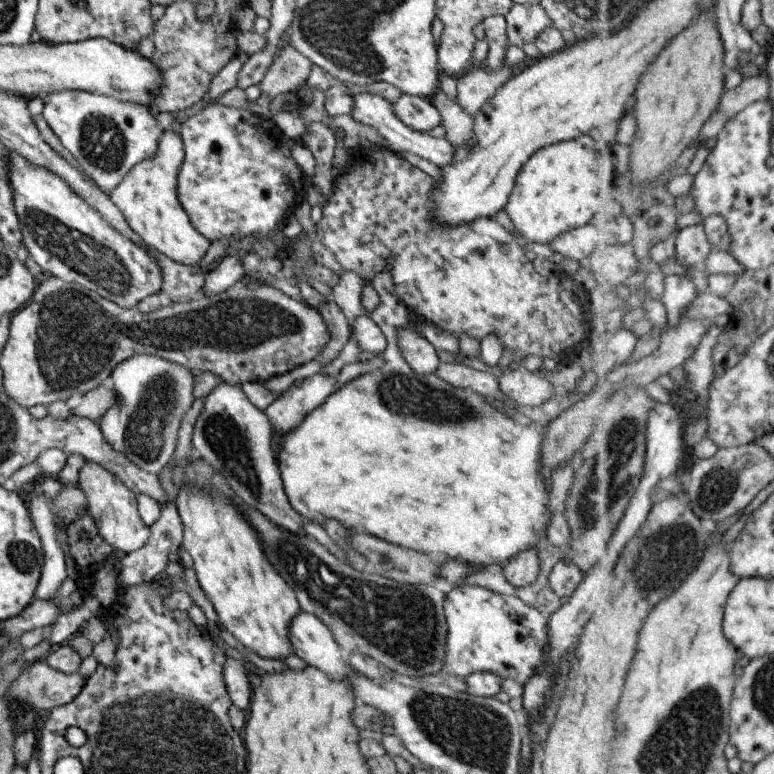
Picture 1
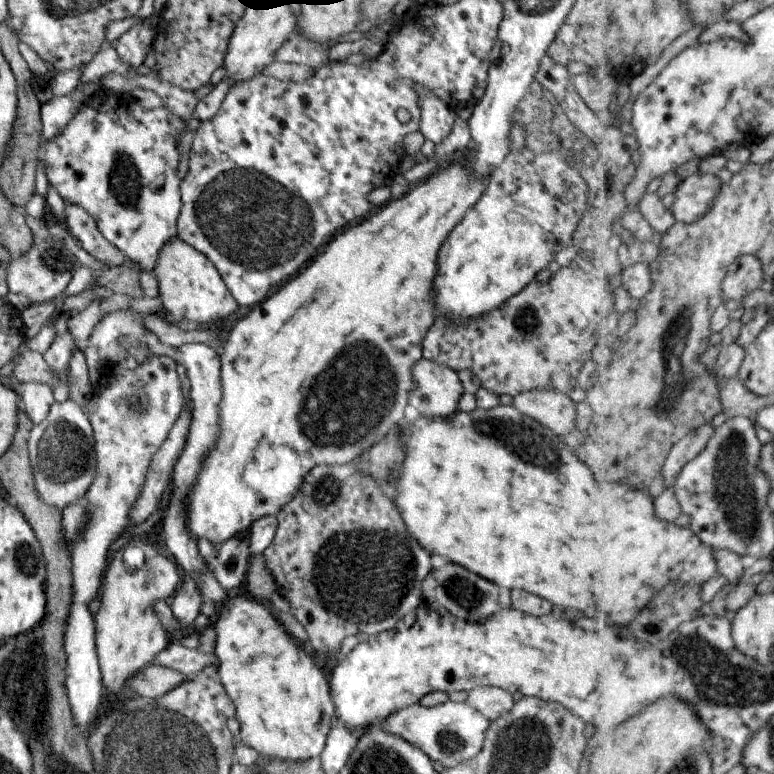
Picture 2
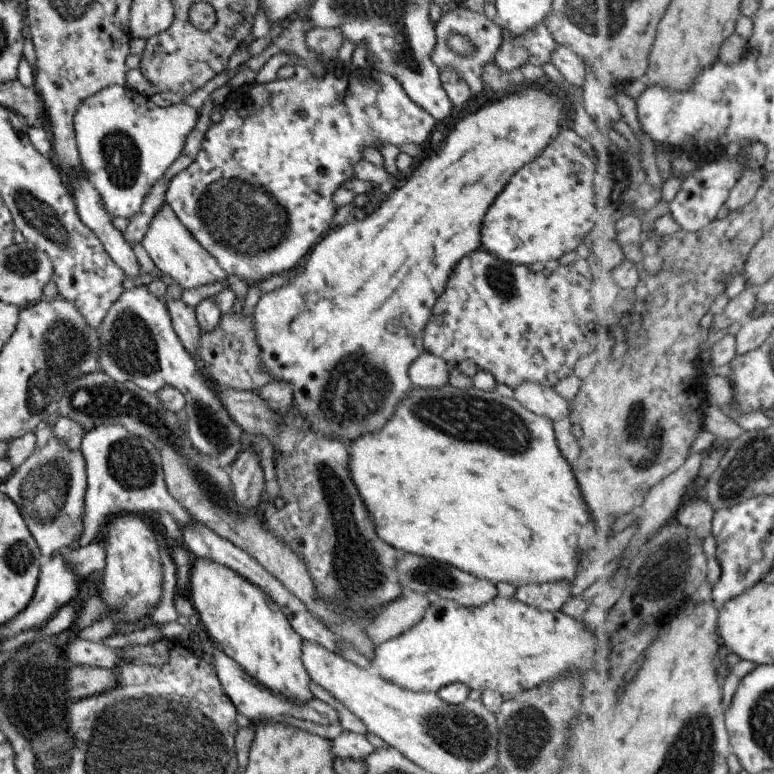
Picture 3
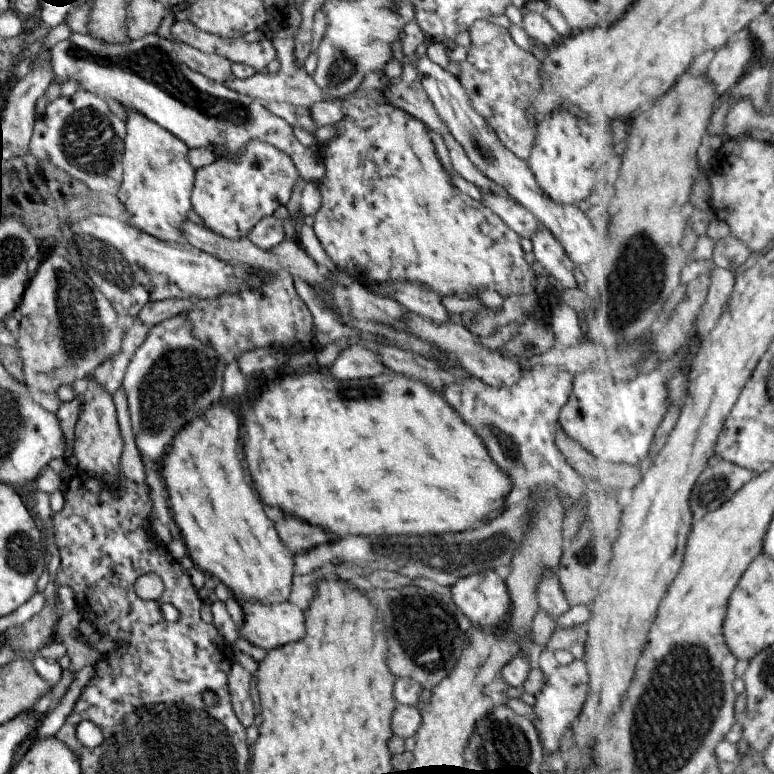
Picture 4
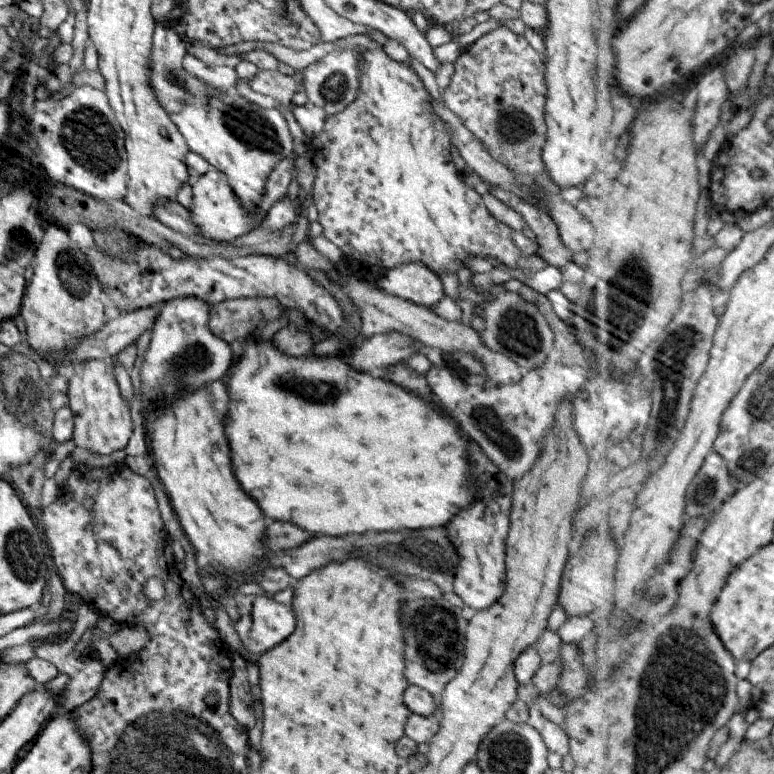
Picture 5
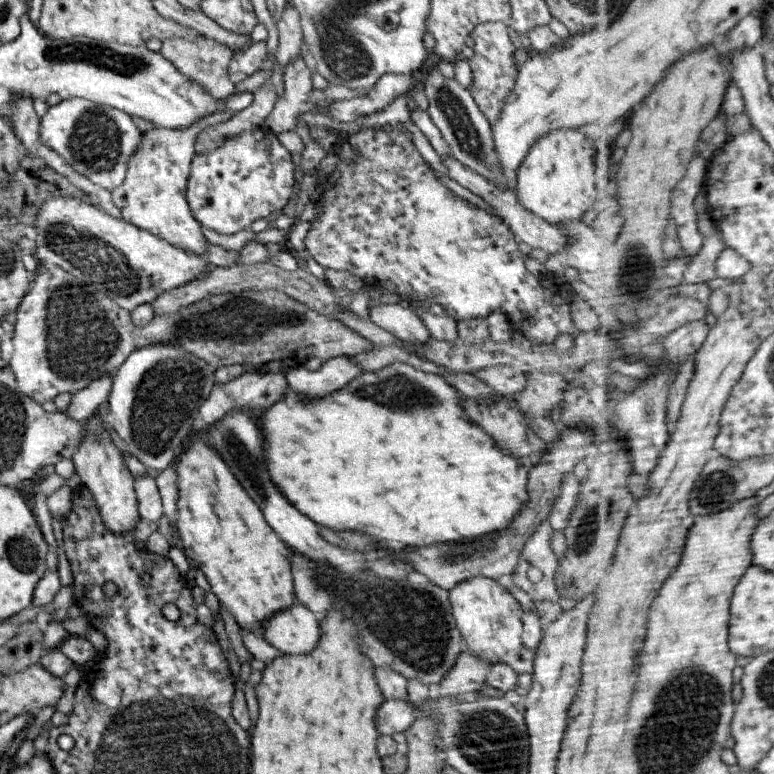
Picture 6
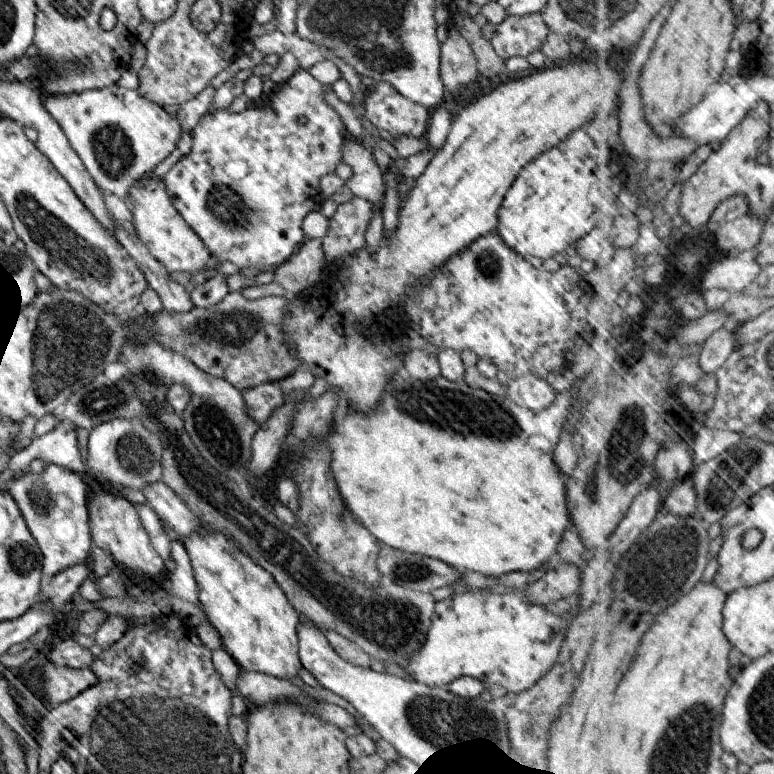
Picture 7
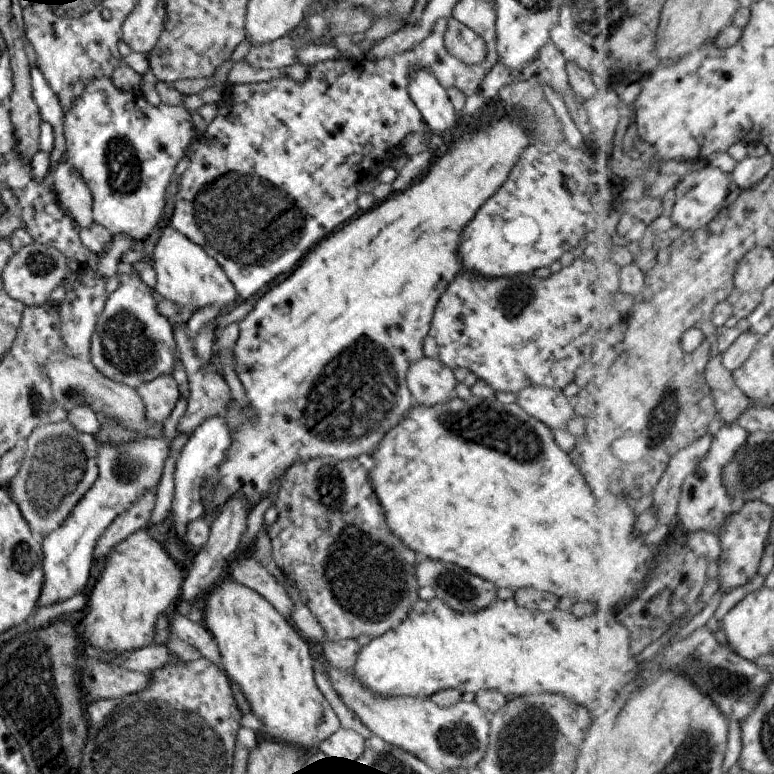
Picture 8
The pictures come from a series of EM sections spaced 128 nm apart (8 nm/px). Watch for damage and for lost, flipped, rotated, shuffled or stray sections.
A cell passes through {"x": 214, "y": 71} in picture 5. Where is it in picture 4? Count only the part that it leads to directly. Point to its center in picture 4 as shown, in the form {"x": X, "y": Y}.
{"x": 292, "y": 84}

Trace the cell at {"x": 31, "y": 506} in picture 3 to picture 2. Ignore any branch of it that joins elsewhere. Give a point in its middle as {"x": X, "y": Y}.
{"x": 62, "y": 449}

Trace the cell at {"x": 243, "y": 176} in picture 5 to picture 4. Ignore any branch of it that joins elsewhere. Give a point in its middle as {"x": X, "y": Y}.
{"x": 147, "y": 76}

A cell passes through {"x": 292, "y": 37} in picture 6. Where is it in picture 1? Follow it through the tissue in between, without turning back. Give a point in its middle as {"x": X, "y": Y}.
{"x": 290, "y": 69}

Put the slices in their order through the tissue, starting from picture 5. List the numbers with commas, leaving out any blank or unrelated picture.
5, 4, 6, 1, 7, 3, 8, 2

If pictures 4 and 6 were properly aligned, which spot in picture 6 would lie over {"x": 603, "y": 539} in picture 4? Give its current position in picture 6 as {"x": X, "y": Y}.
{"x": 603, "y": 539}

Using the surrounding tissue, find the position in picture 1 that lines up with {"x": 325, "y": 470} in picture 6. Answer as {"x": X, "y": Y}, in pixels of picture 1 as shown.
{"x": 325, "y": 470}

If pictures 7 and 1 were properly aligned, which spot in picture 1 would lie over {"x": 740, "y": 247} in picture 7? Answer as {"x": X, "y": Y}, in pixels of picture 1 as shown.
{"x": 740, "y": 247}

